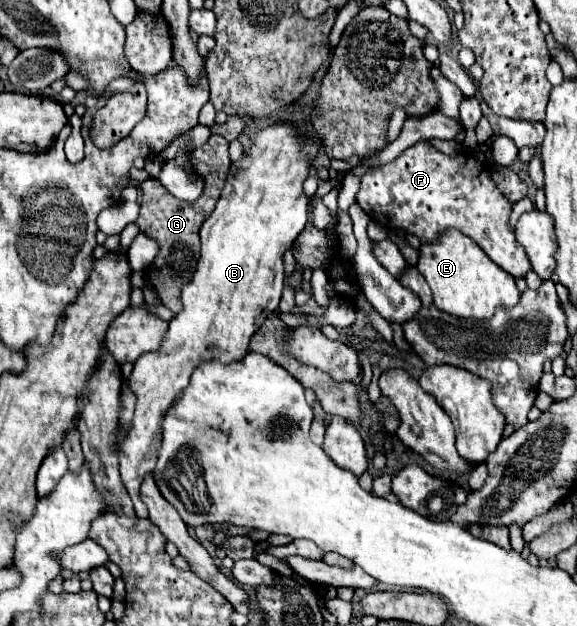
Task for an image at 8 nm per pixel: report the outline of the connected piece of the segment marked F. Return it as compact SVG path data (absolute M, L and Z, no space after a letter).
M421 140L391 164L367 170L361 176L357 204L385 228L415 234L423 244L433 242L445 228L457 228L473 238L513 278L525 278L531 270L525 248L515 240L513 228L509 226L511 204L495 190L487 166L471 162L471 154L467 152L451 158L435 150L431 142Z

